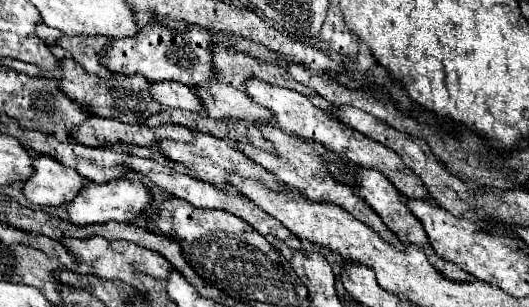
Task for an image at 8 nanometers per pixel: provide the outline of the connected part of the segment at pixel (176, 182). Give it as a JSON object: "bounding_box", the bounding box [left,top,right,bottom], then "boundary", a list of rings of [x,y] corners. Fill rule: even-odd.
{"bounding_box":[129,156,305,250],"boundary":[[[129,156],[129,164],[133,166],[135,172],[147,176],[149,180],[153,180],[157,186],[161,186],[163,190],[167,190],[167,192],[173,194],[175,198],[187,200],[187,202],[193,204],[195,208],[217,208],[217,210],[225,210],[225,212],[235,214],[237,218],[245,220],[245,222],[247,222],[249,226],[253,226],[261,236],[273,236],[273,238],[283,240],[283,242],[285,242],[289,248],[293,248],[293,250],[305,250],[303,244],[301,244],[301,240],[299,240],[295,234],[291,234],[289,230],[285,230],[285,226],[281,226],[281,222],[277,222],[277,220],[275,220],[273,216],[269,216],[269,214],[265,214],[259,206],[255,206],[249,198],[245,198],[245,196],[241,196],[241,194],[225,192],[225,190],[221,190],[221,188],[215,188],[215,186],[209,184],[209,182],[191,178],[191,176],[187,176],[187,174],[179,174],[179,172],[167,168],[167,166],[157,164],[155,160],[145,160],[145,158],[137,158],[137,156]]]}

